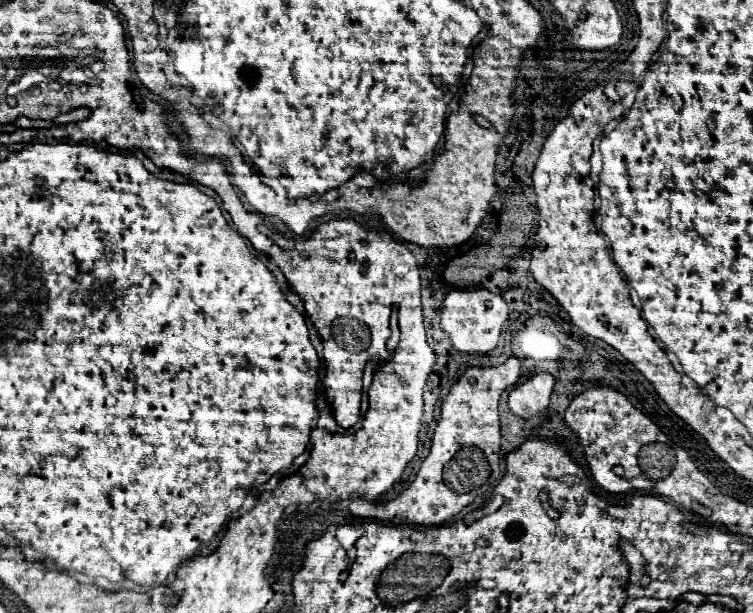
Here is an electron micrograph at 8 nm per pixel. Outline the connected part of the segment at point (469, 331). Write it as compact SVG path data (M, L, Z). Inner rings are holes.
M454 289L446 295L442 301L442 311L440 311L440 327L442 331L450 337L452 345L460 353L490 353L496 349L498 339L500 339L500 329L504 321L508 319L508 305L506 301L490 293L488 289Z

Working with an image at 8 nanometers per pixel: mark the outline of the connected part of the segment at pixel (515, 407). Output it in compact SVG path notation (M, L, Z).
M536 373L510 393L508 405L514 415L528 419L548 407L552 389L554 389L554 377L550 373Z

